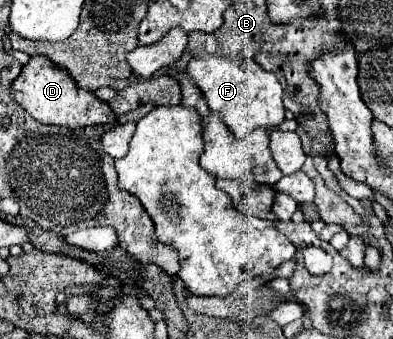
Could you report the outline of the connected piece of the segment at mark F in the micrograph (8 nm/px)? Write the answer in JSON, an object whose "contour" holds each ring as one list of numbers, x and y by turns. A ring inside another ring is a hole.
{"contour":[[223,55,197,57,189,61,187,73,201,89,209,109,219,113,229,131,239,139,255,127,273,127,285,119,283,85,277,75,265,71,259,63,253,63,253,59,231,59]]}

